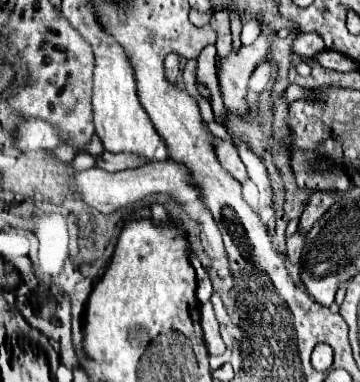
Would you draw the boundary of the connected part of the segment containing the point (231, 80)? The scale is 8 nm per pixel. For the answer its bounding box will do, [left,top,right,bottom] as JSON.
[216,34,268,114]

